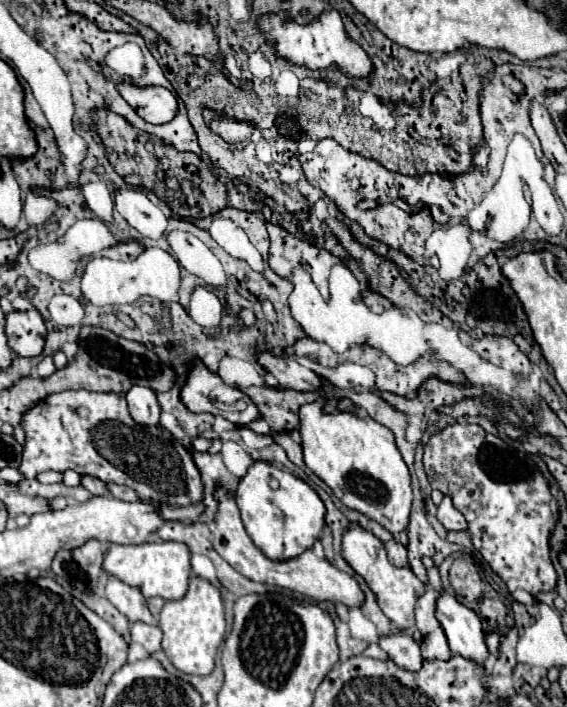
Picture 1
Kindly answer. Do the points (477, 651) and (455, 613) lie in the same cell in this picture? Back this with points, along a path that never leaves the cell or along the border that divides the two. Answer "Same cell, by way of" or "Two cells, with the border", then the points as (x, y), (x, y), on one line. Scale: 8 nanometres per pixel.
Same cell, by way of (465, 632)

